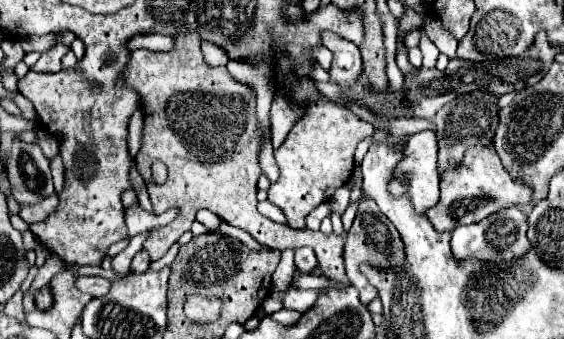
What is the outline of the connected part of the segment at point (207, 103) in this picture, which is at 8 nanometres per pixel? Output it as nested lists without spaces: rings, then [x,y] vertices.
[[[187,32],[175,38],[175,50],[149,52],[135,50],[125,68],[125,82],[145,98],[145,136],[137,160],[137,170],[149,182],[151,164],[161,160],[167,166],[169,178],[163,186],[147,184],[155,214],[169,208],[179,208],[181,214],[167,226],[155,228],[143,248],[151,260],[159,260],[185,234],[199,208],[207,208],[223,222],[243,228],[259,244],[287,250],[297,246],[313,248],[323,276],[349,286],[343,266],[343,236],[323,234],[320,230],[293,230],[287,224],[277,224],[257,210],[257,180],[261,174],[257,162],[259,126],[255,120],[255,94],[245,84],[235,82],[227,68],[211,68],[201,54],[199,34]]]

